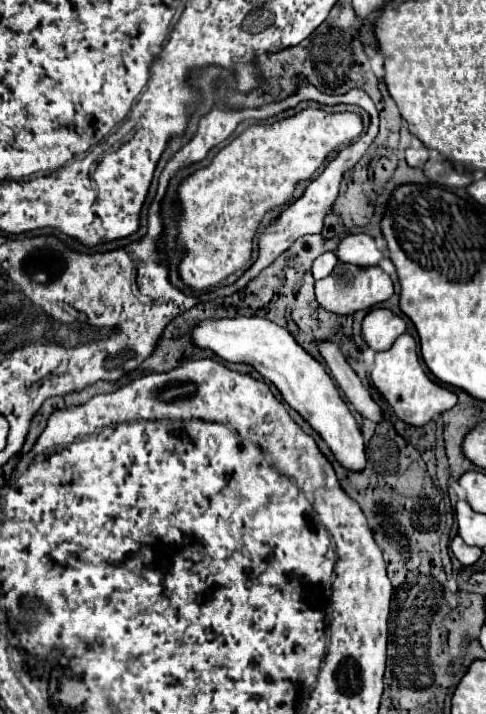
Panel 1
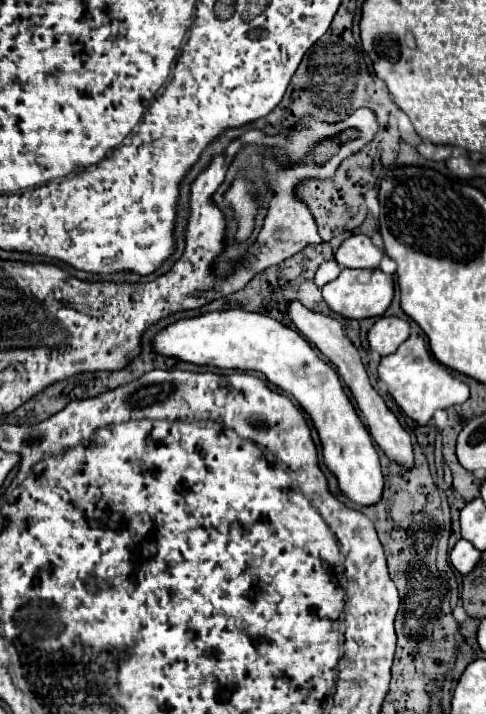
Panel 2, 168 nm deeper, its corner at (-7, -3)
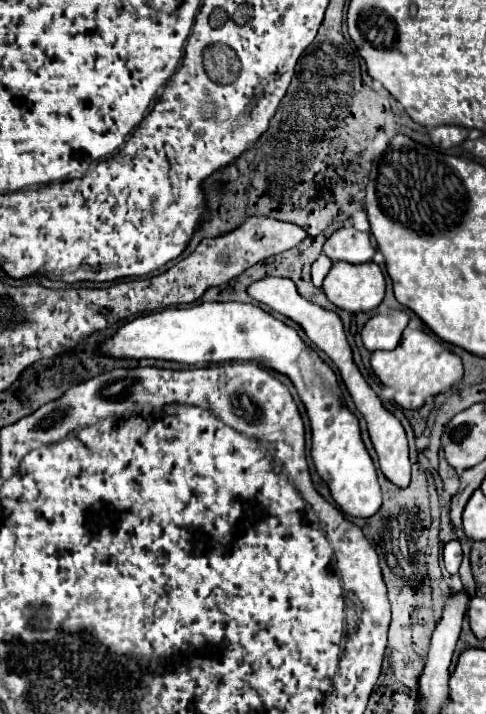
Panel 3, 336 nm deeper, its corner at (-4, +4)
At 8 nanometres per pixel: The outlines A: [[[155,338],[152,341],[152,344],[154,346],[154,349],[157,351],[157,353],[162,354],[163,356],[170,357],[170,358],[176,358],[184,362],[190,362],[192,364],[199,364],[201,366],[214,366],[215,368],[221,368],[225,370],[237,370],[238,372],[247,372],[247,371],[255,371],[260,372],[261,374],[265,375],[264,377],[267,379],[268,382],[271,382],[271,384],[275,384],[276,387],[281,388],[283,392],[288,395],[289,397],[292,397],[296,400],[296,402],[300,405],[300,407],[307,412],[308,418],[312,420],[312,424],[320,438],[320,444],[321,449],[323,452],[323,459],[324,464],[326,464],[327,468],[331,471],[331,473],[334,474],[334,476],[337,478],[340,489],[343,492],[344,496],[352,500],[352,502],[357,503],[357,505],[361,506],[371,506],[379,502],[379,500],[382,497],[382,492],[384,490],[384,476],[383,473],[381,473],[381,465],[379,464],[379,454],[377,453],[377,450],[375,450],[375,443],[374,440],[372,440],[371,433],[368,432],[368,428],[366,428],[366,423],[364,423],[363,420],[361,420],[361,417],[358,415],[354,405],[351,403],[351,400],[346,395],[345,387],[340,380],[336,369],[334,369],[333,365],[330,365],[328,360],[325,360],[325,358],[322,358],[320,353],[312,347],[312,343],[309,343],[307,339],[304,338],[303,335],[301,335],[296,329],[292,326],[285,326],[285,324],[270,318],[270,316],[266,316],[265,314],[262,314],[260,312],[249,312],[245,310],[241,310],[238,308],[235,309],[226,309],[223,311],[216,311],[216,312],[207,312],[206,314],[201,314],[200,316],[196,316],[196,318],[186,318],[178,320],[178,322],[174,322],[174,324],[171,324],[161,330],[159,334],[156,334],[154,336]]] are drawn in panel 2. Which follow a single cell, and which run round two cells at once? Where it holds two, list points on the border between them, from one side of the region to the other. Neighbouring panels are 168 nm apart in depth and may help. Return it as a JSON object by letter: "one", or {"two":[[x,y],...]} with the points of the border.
{"A":"one"}

